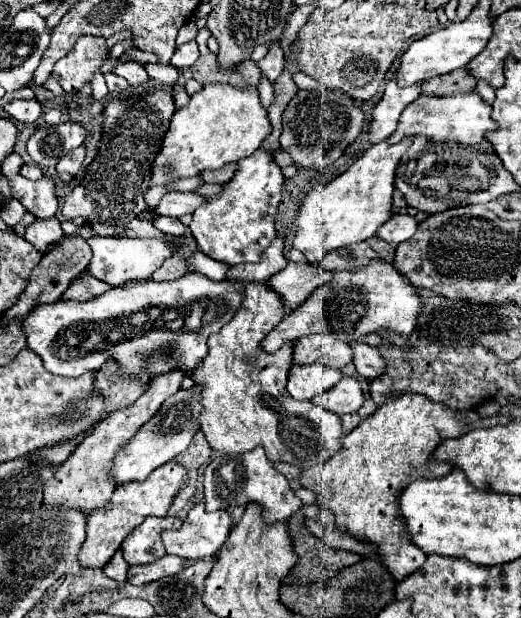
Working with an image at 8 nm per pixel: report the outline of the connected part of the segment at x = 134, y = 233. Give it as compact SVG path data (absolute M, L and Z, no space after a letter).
M133 219L127 225L127 231L123 233L123 237L167 237L167 235L163 231L159 231L157 227L153 227L149 221Z

